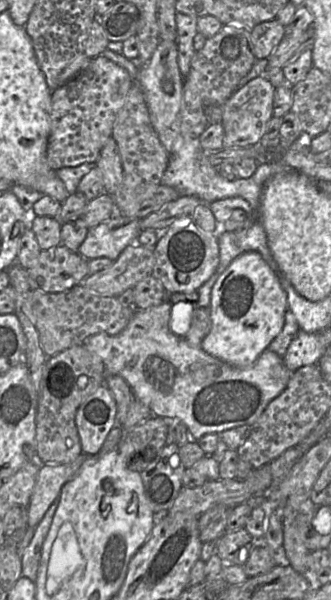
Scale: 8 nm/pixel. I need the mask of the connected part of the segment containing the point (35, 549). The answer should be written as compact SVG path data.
M59 497L49 507L42 520L36 526L32 540L21 556L22 575L33 582L35 582L37 576L42 545L51 526L58 503Z

